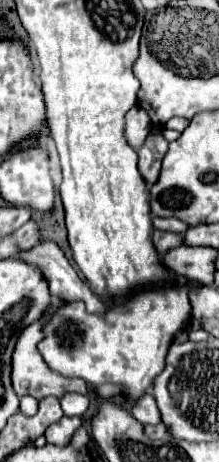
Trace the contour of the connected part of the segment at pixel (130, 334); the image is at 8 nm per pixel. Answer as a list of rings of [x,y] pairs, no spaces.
[[[172,282],[134,292],[124,304],[110,306],[102,314],[86,312],[82,302],[62,300],[62,306],[44,322],[44,340],[38,344],[50,370],[82,378],[88,384],[120,384],[122,404],[136,402],[146,394],[154,378],[166,364],[166,354],[176,332],[184,330],[190,320],[190,286],[192,282]]]

